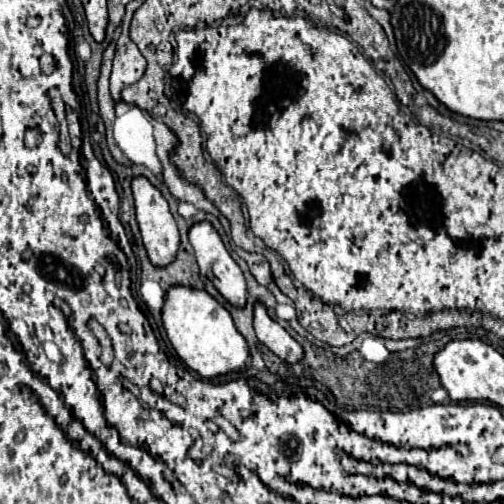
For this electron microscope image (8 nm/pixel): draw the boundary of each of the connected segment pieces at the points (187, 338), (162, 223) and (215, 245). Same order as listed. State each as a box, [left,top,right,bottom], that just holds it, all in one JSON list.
[[162,285,250,379],[130,177,180,267],[188,221,246,307]]

